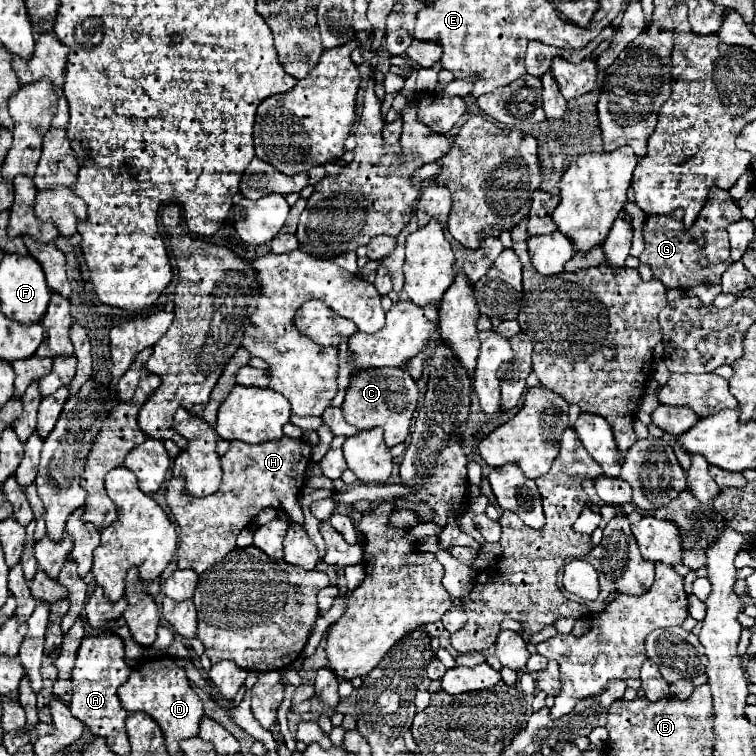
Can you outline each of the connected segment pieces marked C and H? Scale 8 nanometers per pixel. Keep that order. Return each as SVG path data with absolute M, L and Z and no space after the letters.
M362 368L350 376L350 386L342 404L342 412L348 424L358 430L370 430L380 426L384 430L384 442L388 448L400 444L408 436L410 420L416 408L418 388L412 376L404 368Z
M282 438L278 442L246 444L230 442L230 450L222 456L224 478L218 492L210 496L192 496L186 492L186 480L172 476L166 488L166 502L178 524L178 568L192 568L198 574L220 562L236 548L236 536L258 516L266 506L272 506L290 516L292 522L304 524L298 504L304 486L304 472L312 458L312 448L306 440Z

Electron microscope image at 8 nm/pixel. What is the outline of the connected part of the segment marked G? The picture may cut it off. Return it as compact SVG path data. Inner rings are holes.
M710 188L708 202L698 214L696 222L692 224L690 230L682 230L682 220L674 214L652 214L644 222L644 252L640 254L640 262L648 264L652 268L652 274L656 280L660 280L666 288L692 288L692 286L718 286L722 272L732 264L730 258L730 244L726 238L726 228L742 218L740 204L730 196L728 190L722 188ZM700 258L708 260L708 266L700 266ZM710 278L710 280L704 280Z

